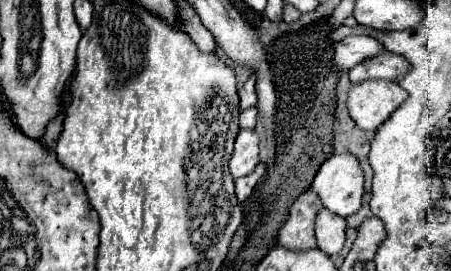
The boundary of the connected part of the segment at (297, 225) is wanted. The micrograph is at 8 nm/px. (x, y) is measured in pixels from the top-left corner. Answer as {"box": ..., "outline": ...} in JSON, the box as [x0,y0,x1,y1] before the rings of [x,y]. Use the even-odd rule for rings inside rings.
{"box":[277,191,323,251],"outline":[[[305,191],[303,195],[299,195],[297,201],[291,205],[289,219],[279,229],[277,243],[293,251],[315,249],[317,243],[315,243],[313,227],[315,227],[317,209],[323,209],[323,205],[313,191]]]}

